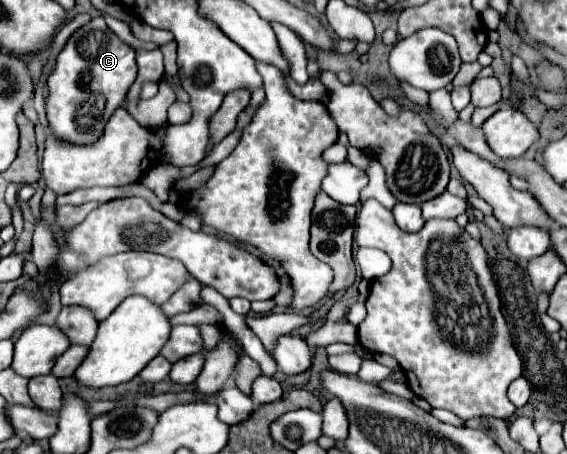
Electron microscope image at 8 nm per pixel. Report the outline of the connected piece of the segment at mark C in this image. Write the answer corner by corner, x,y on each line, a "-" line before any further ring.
94,17
88,25
72,33
62,53
58,53
54,71
48,77
50,95
46,107
52,133
62,141
78,145
94,143
102,135
102,129
114,109
122,107
134,81
134,49
116,37
116,33
106,25
104,17

